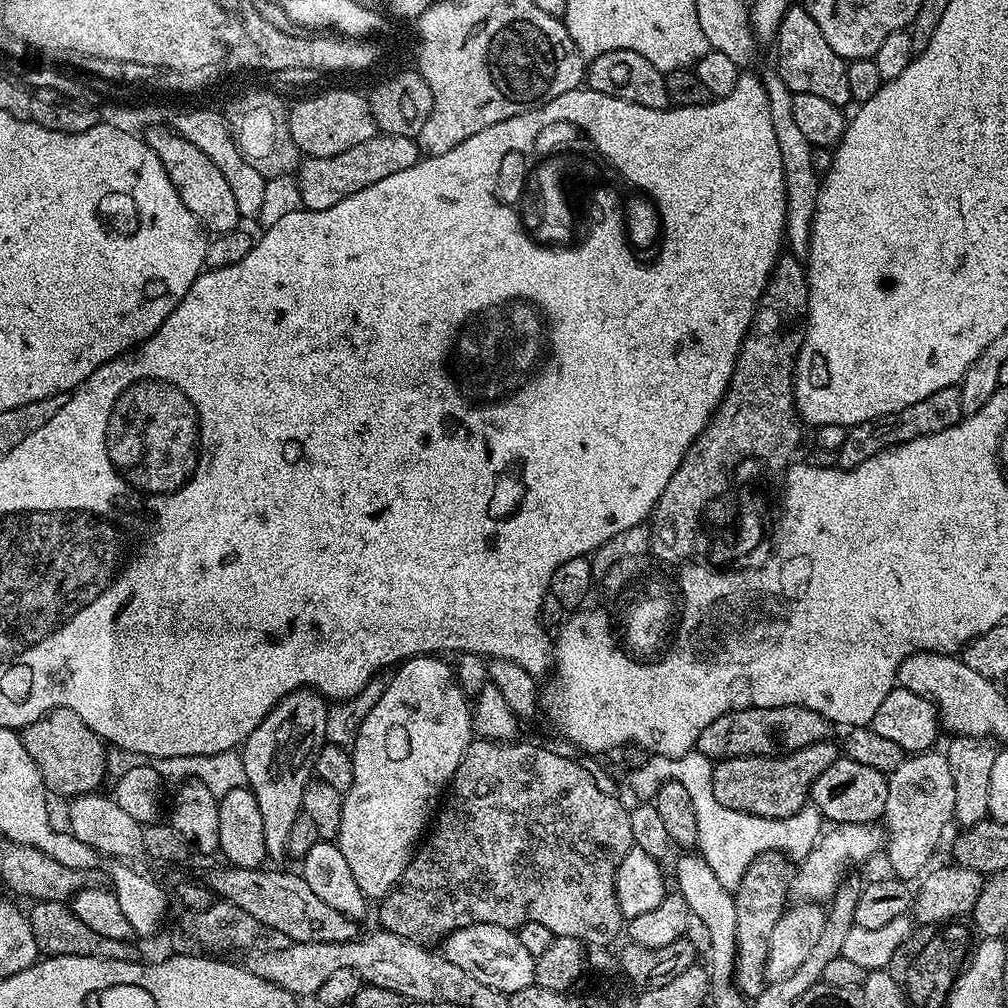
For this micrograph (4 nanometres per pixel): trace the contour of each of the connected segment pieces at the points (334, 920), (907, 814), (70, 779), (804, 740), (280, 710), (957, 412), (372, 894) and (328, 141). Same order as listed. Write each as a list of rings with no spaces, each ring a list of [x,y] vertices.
[[[225,865],[212,872],[210,887],[219,898],[230,901],[251,914],[263,925],[271,926],[286,934],[293,943],[342,942],[357,939],[359,925],[338,910],[331,909],[318,894],[307,885],[301,873],[266,870],[265,867],[234,867]]]
[[[936,751],[909,755],[902,766],[887,773],[888,793],[882,817],[886,829],[886,852],[888,848],[891,875],[905,882],[915,881],[929,867],[932,851],[939,846],[948,823],[951,825],[954,820],[954,774],[947,755]]]
[[[52,708],[23,729],[22,739],[26,746],[26,754],[34,758],[34,766],[38,766],[38,774],[42,774],[44,787],[53,797],[85,796],[87,792],[97,791],[108,772],[108,752],[106,745],[74,710]]]
[[[774,706],[773,708],[735,708],[722,714],[698,734],[695,751],[709,760],[729,760],[739,756],[785,756],[802,746],[814,746],[814,742],[832,740],[834,725],[822,714],[802,706]]]
[[[307,687],[298,688],[294,692],[288,692],[280,701],[258,722],[254,734],[246,738],[242,745],[244,757],[244,769],[248,779],[247,787],[251,788],[254,798],[258,798],[258,810],[262,814],[262,826],[266,833],[266,850],[269,857],[284,856],[288,851],[288,839],[294,822],[302,814],[302,794],[307,790],[314,776],[316,759],[320,749],[326,741],[326,718],[328,717],[329,705],[325,697],[319,692]]]
[[[959,387],[934,390],[922,402],[914,402],[914,406],[906,406],[900,412],[891,412],[880,417],[879,421],[867,420],[861,424],[851,425],[836,452],[836,462],[839,467],[856,468],[866,458],[874,458],[874,454],[885,452],[896,444],[905,444],[914,438],[922,438],[930,434],[938,434],[950,426],[954,426],[965,415],[962,410],[962,398]]]
[[[433,654],[411,656],[403,661],[391,673],[392,681],[389,679],[385,683],[383,694],[378,702],[374,702],[374,710],[366,714],[358,730],[358,738],[350,749],[354,762],[354,782],[350,790],[343,793],[342,826],[335,843],[340,845],[342,855],[354,873],[358,890],[362,890],[365,898],[372,902],[383,900],[399,885],[418,841],[425,835],[446,789],[452,783],[452,775],[458,770],[468,745],[474,739],[474,716],[470,711],[469,697],[456,680],[453,665],[443,664],[440,659],[439,655]]]
[[[332,88],[329,92],[308,96],[305,100],[298,101],[296,105],[291,105],[288,108],[288,125],[290,126],[290,138],[294,138],[294,142],[305,157],[330,158],[334,154],[342,154],[350,150],[350,146],[358,146],[358,142],[366,142],[378,132],[369,97],[359,96],[358,93],[351,92],[348,88]]]

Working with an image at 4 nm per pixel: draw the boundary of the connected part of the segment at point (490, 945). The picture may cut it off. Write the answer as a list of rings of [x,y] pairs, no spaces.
[[[471,924],[465,928],[455,928],[449,936],[444,937],[442,954],[447,960],[454,962],[454,966],[466,970],[466,974],[478,978],[478,982],[483,982],[496,992],[511,994],[526,990],[526,986],[536,983],[537,957],[522,946],[517,933],[511,928],[497,924]]]

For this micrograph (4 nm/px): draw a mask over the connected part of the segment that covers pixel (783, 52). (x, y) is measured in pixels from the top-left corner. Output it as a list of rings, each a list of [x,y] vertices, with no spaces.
[[[793,6],[775,25],[776,28],[776,68],[775,71],[786,82],[792,93],[815,94],[826,98],[826,102],[843,105],[853,98],[846,82],[848,65],[844,57],[830,50],[830,42],[818,30],[818,22],[810,18],[803,6]]]

